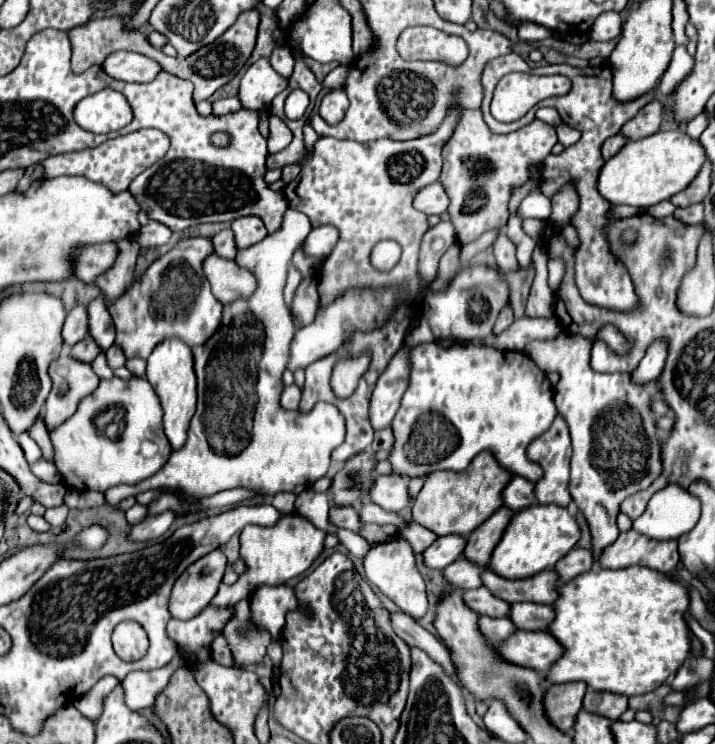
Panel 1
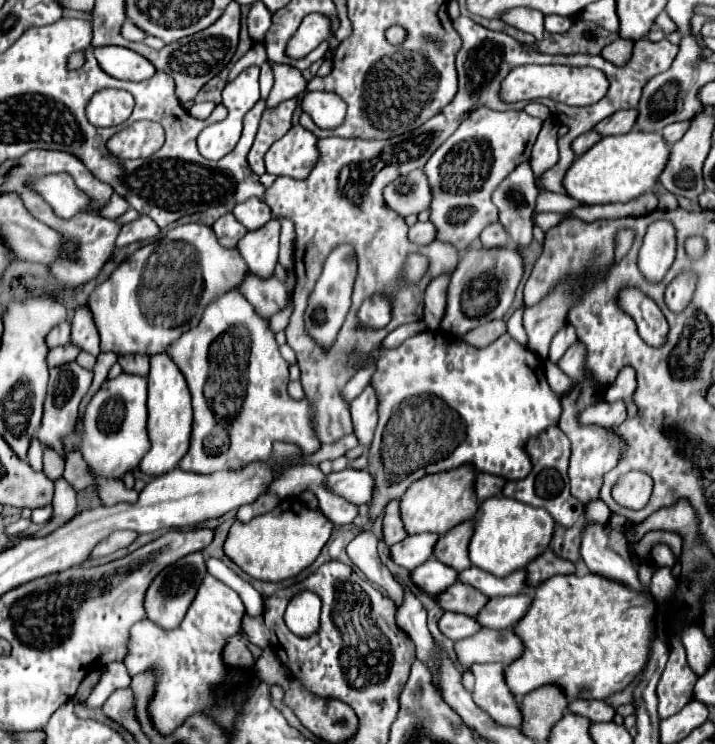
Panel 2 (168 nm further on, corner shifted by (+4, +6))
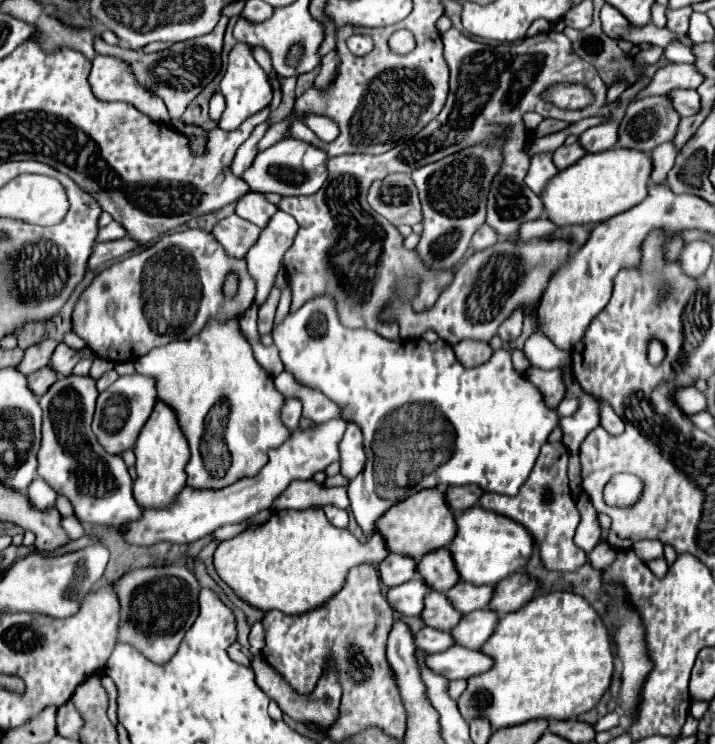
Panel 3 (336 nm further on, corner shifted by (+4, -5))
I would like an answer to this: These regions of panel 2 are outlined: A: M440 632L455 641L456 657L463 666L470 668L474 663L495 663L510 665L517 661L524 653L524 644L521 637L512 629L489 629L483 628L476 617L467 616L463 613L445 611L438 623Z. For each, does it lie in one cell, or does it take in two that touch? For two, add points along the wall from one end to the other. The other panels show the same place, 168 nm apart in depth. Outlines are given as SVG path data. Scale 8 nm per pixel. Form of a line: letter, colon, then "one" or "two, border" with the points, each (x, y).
A: two, border (484, 628), (481, 628), (471, 636), (460, 638), (455, 642)

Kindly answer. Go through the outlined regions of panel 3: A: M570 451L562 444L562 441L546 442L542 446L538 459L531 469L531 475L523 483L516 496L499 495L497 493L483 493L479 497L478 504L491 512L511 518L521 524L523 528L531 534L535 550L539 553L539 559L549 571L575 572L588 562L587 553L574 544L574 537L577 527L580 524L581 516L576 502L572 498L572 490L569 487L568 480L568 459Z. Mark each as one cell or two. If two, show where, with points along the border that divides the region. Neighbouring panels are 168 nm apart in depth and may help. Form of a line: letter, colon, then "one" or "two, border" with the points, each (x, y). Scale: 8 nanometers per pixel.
A: one

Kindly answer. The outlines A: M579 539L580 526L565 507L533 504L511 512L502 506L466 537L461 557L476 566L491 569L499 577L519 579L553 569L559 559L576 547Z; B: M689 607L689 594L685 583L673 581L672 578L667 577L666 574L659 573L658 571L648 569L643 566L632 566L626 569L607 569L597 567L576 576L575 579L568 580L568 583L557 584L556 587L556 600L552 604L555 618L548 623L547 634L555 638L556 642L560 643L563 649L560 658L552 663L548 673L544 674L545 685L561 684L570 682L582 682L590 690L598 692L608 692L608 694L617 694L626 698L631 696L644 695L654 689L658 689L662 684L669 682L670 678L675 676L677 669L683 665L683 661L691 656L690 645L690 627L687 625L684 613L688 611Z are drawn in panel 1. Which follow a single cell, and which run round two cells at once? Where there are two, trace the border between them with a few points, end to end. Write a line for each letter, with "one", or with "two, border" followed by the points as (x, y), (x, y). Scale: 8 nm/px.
A: two, border (513, 512), (499, 540), (492, 548), (486, 566)
B: one

